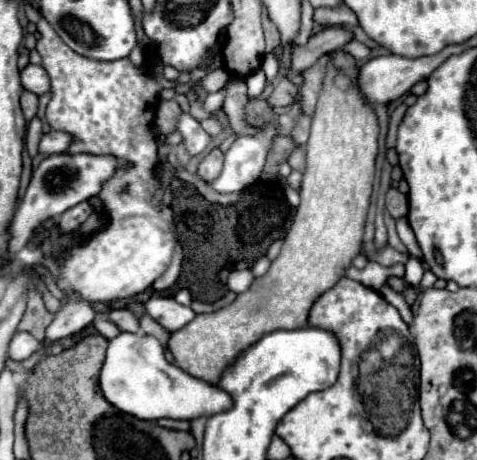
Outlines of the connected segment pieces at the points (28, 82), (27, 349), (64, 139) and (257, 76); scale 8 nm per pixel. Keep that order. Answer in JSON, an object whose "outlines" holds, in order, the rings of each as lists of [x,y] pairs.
{"outlines":[[[[32,63],[26,65],[20,71],[20,81],[26,91],[32,91],[36,95],[50,91],[50,79],[48,79],[48,73],[44,71],[42,65],[32,65]]],[[[16,331],[10,345],[8,345],[8,355],[10,359],[14,361],[22,361],[26,359],[32,351],[36,351],[38,347],[38,341],[30,335],[30,333],[24,333],[24,331]]],[[[50,131],[42,137],[40,141],[40,153],[46,155],[56,155],[56,153],[66,153],[72,143],[72,135],[64,131]]],[[[258,69],[258,71],[254,71],[252,75],[248,75],[248,77],[246,77],[246,85],[248,85],[248,97],[250,97],[250,99],[258,97],[258,95],[262,93],[264,85],[266,85],[264,71],[262,71],[262,69]]]]}

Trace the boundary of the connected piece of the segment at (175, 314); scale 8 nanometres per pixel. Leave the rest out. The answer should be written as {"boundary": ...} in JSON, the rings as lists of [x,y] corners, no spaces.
{"boundary":[[[150,297],[146,301],[146,311],[168,333],[182,329],[196,317],[196,313],[190,307],[176,303],[172,297]]]}

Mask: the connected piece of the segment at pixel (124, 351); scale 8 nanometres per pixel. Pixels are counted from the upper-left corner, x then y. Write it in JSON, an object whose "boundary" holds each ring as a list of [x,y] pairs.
{"boundary":[[[120,333],[108,341],[105,361],[100,373],[100,387],[104,397],[124,413],[138,419],[180,419],[192,421],[196,417],[210,417],[232,407],[232,397],[204,379],[184,373],[164,357],[164,347],[156,337]]]}

